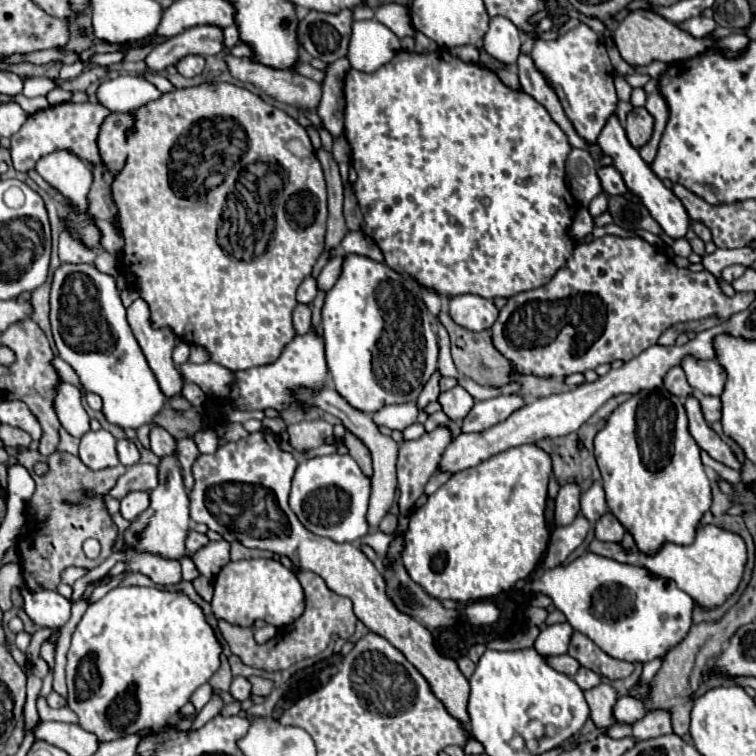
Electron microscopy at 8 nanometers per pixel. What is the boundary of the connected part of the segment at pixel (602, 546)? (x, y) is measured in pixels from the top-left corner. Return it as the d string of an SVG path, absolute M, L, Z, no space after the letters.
M704 524L698 526L696 530L696 540L688 546L680 546L680 544L664 544L658 552L654 554L644 554L638 548L626 550L620 542L600 542L594 540L590 544L590 550L594 550L600 556L624 562L624 564L632 564L632 566L642 566L646 568L654 578L666 578L666 580L674 580L676 586L686 592L694 604L702 610L714 610L718 606L722 606L740 586L742 576L744 576L744 568L746 568L746 544L742 540L742 536L724 530L720 526L714 524Z

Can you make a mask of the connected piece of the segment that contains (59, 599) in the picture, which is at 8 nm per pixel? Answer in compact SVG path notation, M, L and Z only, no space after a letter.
M22 590L24 612L36 626L64 626L70 620L70 600L52 590L42 590L38 594L30 594L30 590Z

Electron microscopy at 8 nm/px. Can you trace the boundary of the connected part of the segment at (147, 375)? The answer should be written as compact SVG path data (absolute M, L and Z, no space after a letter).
M60 264L60 268L54 272L50 290L50 324L60 358L64 358L76 370L82 386L88 392L102 396L102 412L108 418L108 422L120 428L140 428L142 424L150 424L150 420L164 406L166 398L162 398L158 382L126 322L126 308L122 306L116 278L100 272L94 264Z

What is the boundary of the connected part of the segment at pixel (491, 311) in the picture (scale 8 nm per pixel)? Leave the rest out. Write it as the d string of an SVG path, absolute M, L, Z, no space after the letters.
M462 294L450 298L450 318L472 332L486 330L494 324L494 318L498 316L498 308L492 304L492 300L486 300L482 296L474 294Z

